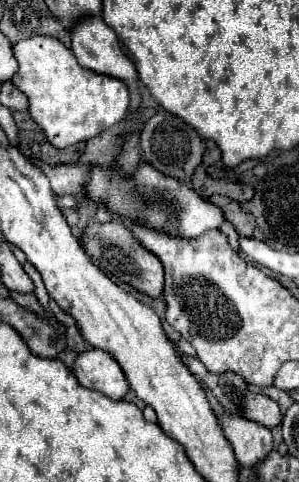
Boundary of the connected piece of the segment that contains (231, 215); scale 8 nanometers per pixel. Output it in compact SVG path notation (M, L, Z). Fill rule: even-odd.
M211 196L209 202L215 204L215 206L219 206L219 208L223 210L225 218L235 226L235 230L237 230L241 236L247 236L247 238L253 236L255 218L253 218L251 214L243 212L235 200L231 200L231 198L227 198L227 196Z

